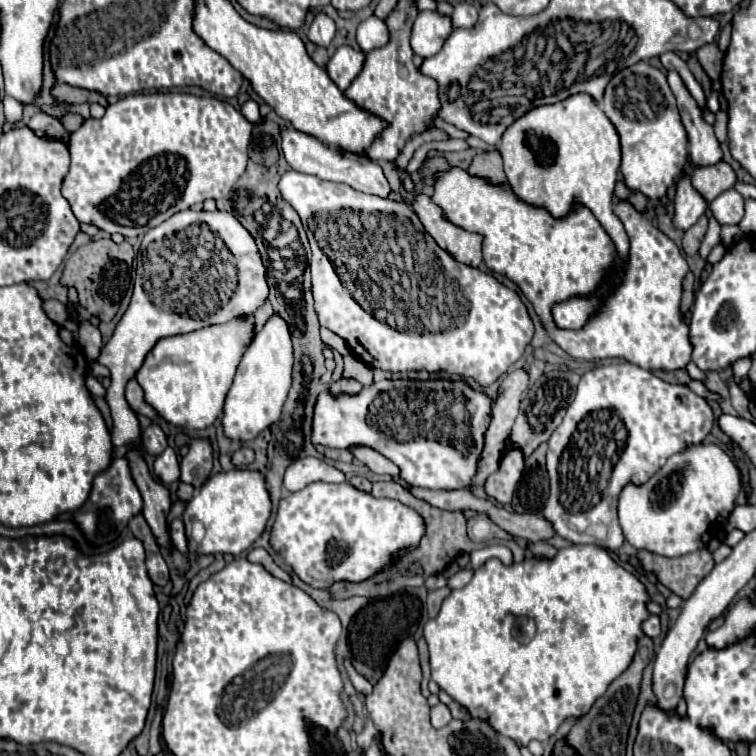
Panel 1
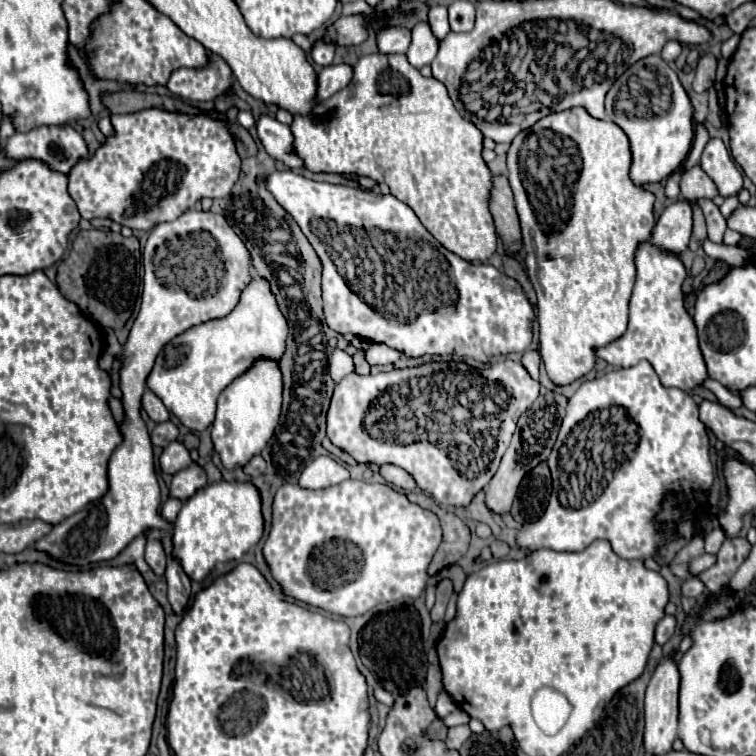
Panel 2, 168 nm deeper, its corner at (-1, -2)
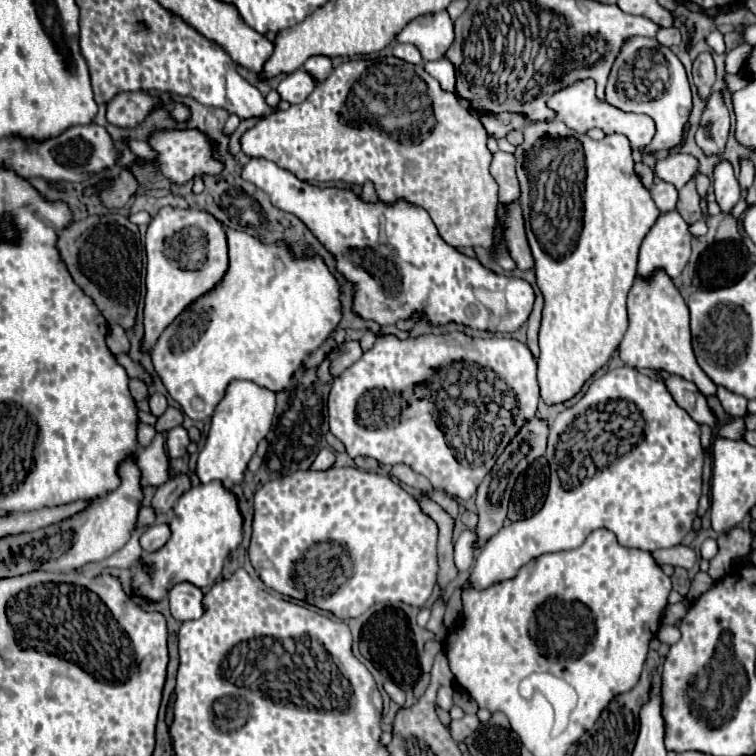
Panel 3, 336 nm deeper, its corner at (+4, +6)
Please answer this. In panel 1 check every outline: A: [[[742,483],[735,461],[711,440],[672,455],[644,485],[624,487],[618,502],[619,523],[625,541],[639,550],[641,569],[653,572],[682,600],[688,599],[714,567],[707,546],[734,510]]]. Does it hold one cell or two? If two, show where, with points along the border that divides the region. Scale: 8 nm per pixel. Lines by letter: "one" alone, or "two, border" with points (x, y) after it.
A: two, border (706, 547), (702, 546), (675, 557), (663, 556), (650, 550), (639, 550)

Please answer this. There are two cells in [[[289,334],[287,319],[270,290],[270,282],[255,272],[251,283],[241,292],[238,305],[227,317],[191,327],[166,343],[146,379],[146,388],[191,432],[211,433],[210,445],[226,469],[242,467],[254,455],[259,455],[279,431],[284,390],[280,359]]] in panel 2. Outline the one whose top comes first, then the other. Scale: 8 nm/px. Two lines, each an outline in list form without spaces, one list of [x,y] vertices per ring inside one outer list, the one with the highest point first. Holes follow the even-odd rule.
[[[255,272],[251,283],[241,292],[238,305],[227,317],[191,327],[166,343],[146,379],[146,388],[191,432],[207,433],[216,418],[220,393],[255,361],[280,362],[289,334],[287,319],[270,290],[270,282]]]
[[[257,360],[247,372],[239,375],[229,384],[216,403],[216,418],[210,426],[213,443],[210,445],[220,455],[226,469],[247,464],[254,455],[259,455],[268,442],[279,431],[282,418],[282,394],[284,390],[280,362]]]

